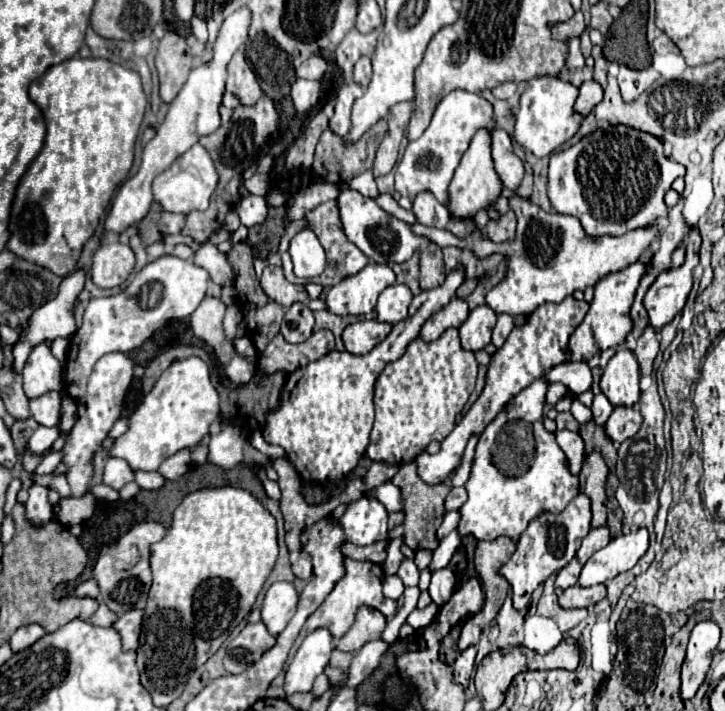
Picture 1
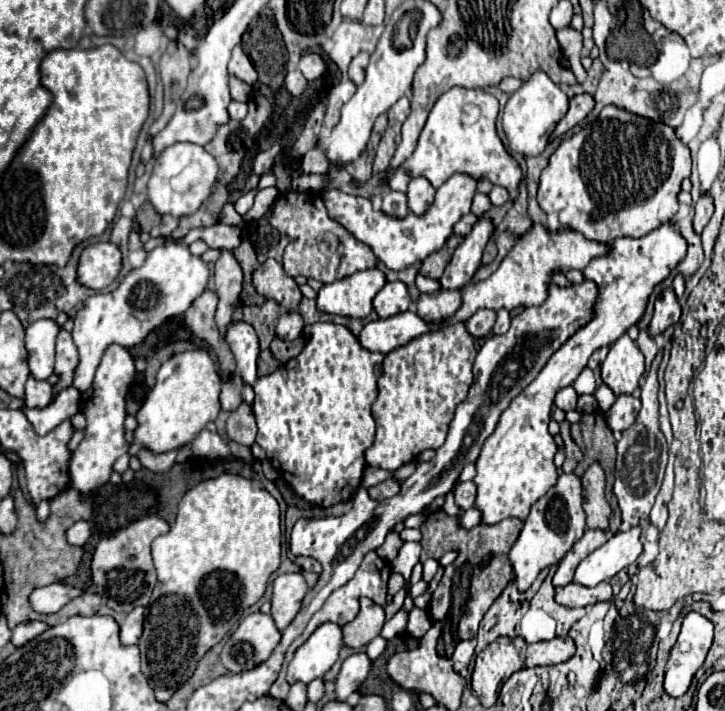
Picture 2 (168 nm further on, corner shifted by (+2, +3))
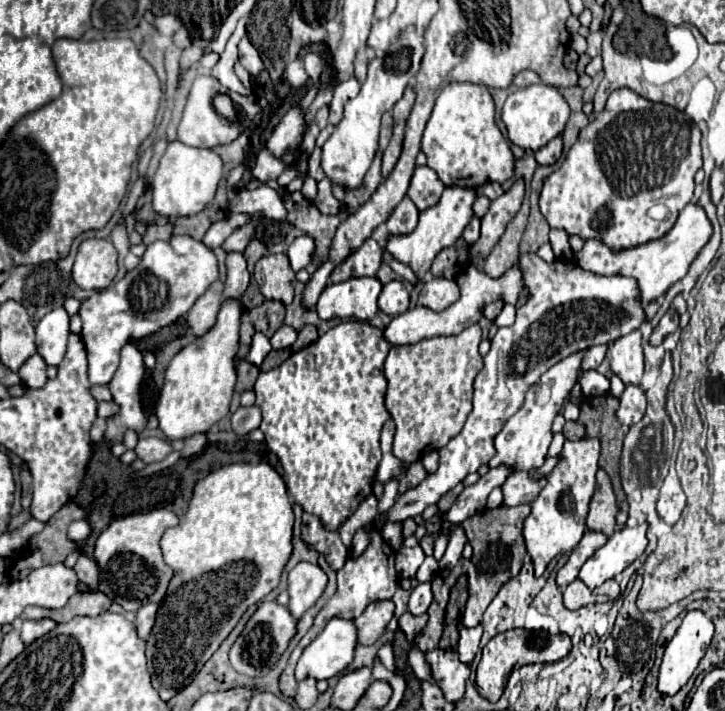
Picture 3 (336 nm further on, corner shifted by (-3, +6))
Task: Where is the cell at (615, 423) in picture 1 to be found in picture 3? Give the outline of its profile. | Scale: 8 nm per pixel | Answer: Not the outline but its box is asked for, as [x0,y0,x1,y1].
[617,386,645,426]

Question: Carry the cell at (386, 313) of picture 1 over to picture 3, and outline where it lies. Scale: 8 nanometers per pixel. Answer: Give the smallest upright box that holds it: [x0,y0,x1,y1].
[379,280,409,316]

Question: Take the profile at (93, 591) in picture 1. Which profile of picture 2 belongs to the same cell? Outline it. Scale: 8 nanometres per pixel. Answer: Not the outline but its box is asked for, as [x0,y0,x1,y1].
[30,583,82,615]

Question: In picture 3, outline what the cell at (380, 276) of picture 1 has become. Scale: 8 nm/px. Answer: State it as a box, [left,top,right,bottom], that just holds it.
[317,276,391,330]

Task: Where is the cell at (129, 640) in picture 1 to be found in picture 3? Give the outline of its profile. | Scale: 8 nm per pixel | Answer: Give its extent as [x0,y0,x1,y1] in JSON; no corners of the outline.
[135,602,157,640]

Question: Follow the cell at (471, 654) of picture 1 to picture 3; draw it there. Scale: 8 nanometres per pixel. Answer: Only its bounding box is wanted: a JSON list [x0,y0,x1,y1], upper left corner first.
[457,626,483,664]

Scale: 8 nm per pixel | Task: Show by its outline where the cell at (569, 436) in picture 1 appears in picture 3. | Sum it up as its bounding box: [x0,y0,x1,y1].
[523,438,599,578]

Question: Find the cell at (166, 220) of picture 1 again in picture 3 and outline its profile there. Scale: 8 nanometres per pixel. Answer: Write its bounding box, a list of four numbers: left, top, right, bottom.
[143,222,173,244]

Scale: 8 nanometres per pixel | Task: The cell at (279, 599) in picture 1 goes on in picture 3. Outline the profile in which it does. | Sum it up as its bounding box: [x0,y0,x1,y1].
[287,562,327,618]

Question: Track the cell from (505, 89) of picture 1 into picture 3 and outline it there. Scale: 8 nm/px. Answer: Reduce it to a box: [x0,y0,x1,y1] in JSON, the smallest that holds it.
[513,70,539,86]

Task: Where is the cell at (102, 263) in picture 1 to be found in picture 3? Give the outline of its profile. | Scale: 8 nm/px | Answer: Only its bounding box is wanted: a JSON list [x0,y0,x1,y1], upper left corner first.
[73,238,117,290]

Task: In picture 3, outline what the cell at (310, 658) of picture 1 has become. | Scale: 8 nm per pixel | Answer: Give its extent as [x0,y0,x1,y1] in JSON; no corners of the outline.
[295,618,355,680]

